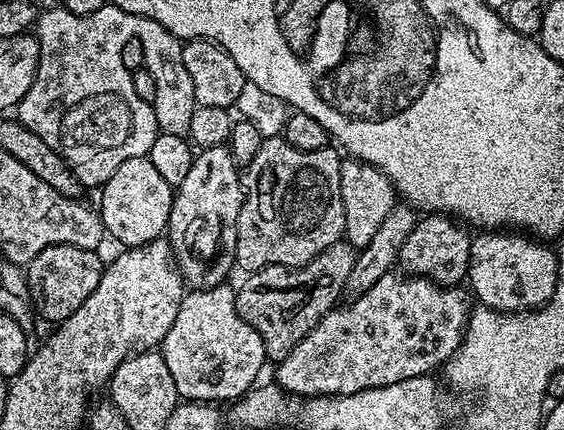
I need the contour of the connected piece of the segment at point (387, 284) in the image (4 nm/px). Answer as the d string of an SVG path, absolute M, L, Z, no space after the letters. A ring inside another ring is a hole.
M398 271L388 272L379 281L372 283L368 291L357 294L351 305L339 304L318 320L313 331L300 339L300 343L292 347L284 360L277 362L277 384L287 393L296 393L300 397L334 397L337 393L348 395L433 374L433 369L441 370L445 366L452 354L461 347L462 338L466 335L472 304L465 292L465 288L438 285L426 277L403 275Z

